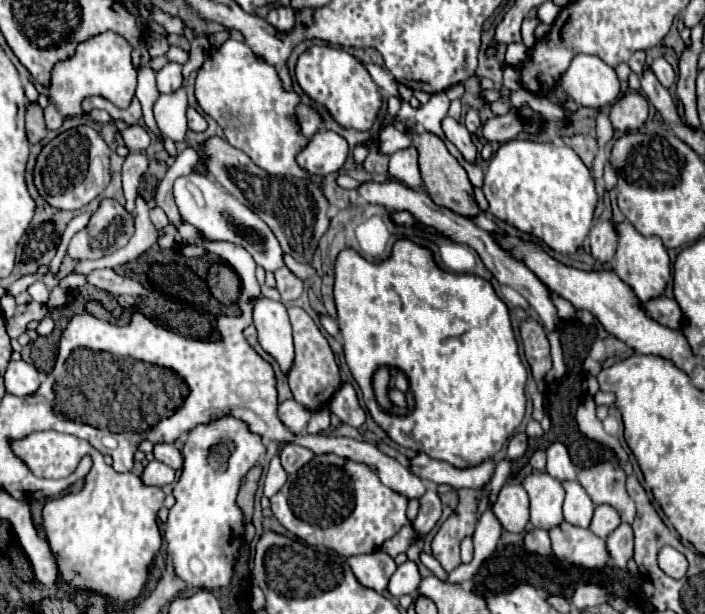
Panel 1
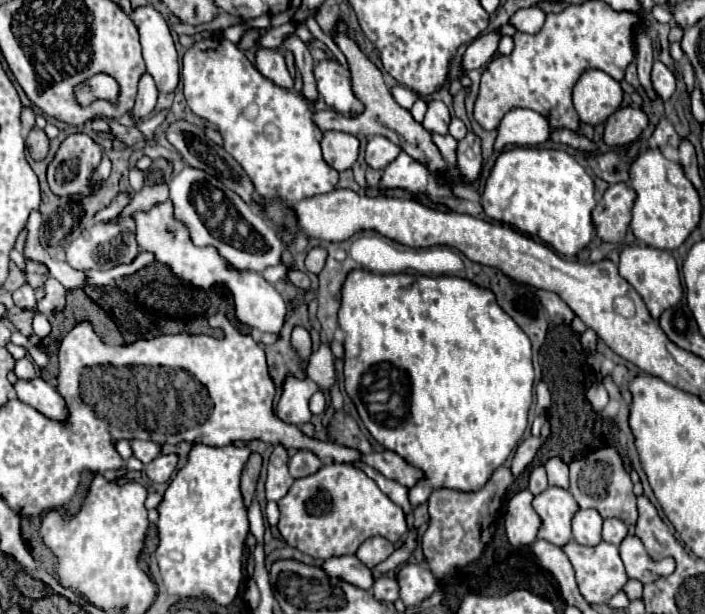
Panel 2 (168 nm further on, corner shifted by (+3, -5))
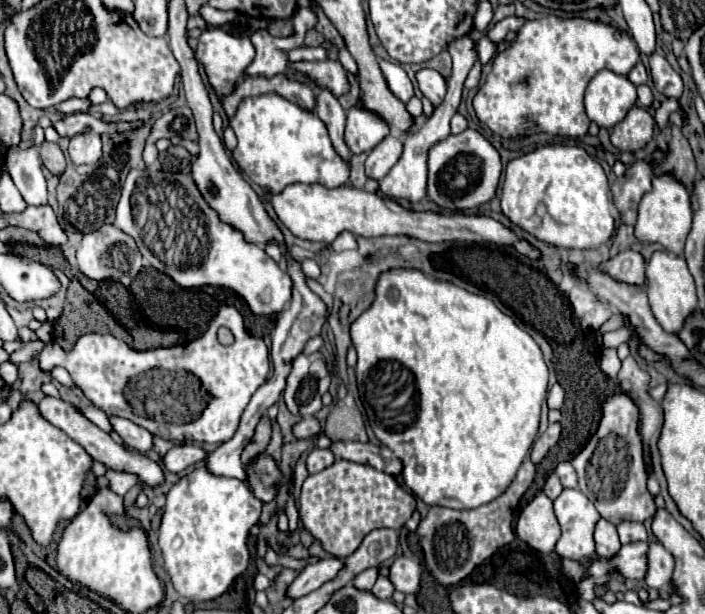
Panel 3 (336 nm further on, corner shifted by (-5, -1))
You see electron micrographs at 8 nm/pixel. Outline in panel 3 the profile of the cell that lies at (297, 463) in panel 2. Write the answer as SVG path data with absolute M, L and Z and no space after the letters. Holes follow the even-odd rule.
M314 449L306 459L308 473L318 473L318 471L330 467L332 463L334 463L334 453L330 449Z

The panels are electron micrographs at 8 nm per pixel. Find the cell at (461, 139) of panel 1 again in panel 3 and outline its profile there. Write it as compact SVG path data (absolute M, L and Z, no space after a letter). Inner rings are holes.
M436 69L416 71L416 81L418 81L418 87L420 87L422 95L426 95L432 101L434 107L442 103L444 95L446 95L446 81Z

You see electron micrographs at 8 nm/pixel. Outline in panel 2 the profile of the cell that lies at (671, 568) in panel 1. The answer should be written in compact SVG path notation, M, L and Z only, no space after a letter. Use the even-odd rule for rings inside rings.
M628 535L618 545L618 551L620 551L620 557L622 557L622 563L626 567L628 577L638 579L642 583L652 583L654 579L666 577L666 575L674 573L674 569L676 569L676 561L672 557L660 559L658 563L650 561L646 551L644 551L642 541L634 535Z

